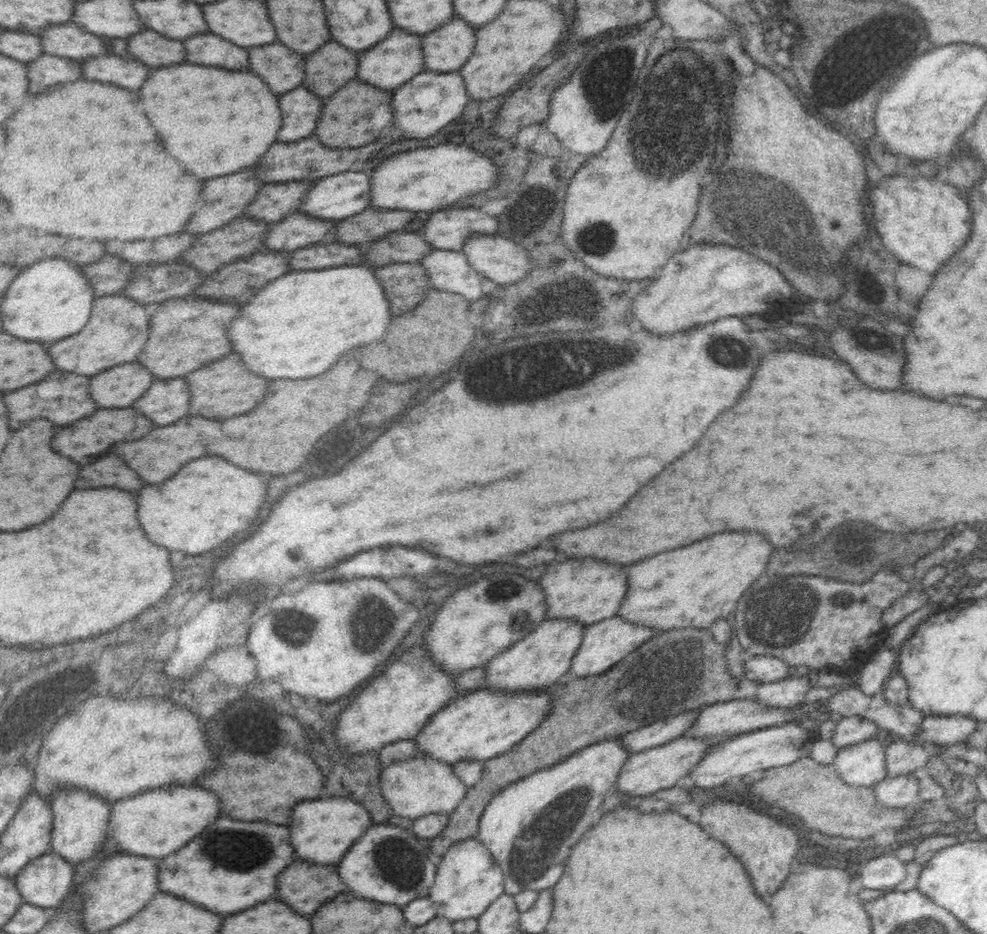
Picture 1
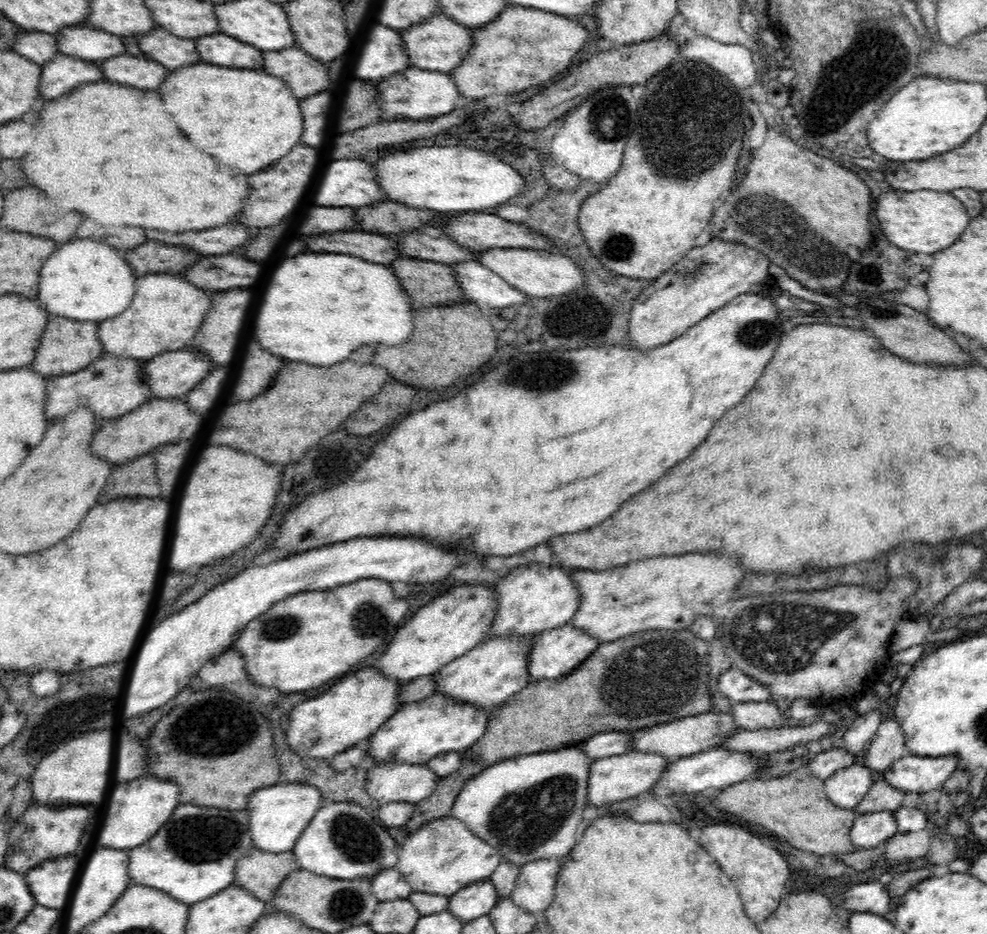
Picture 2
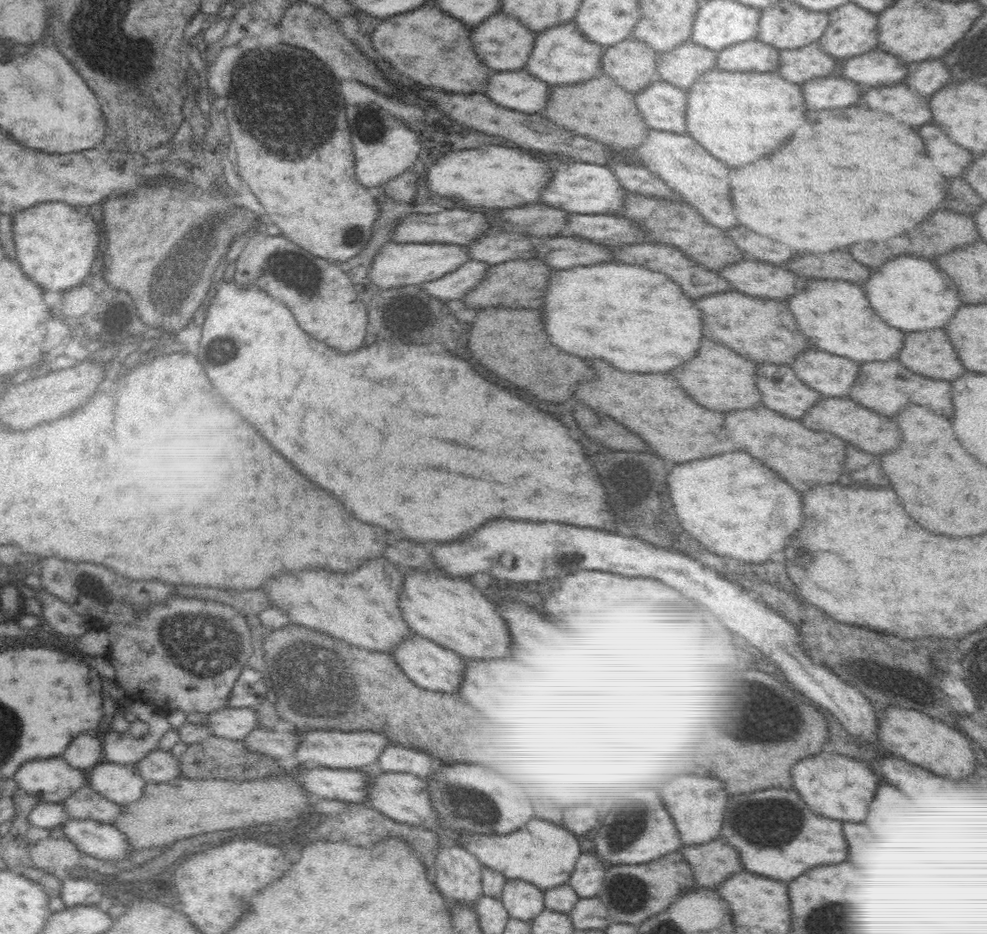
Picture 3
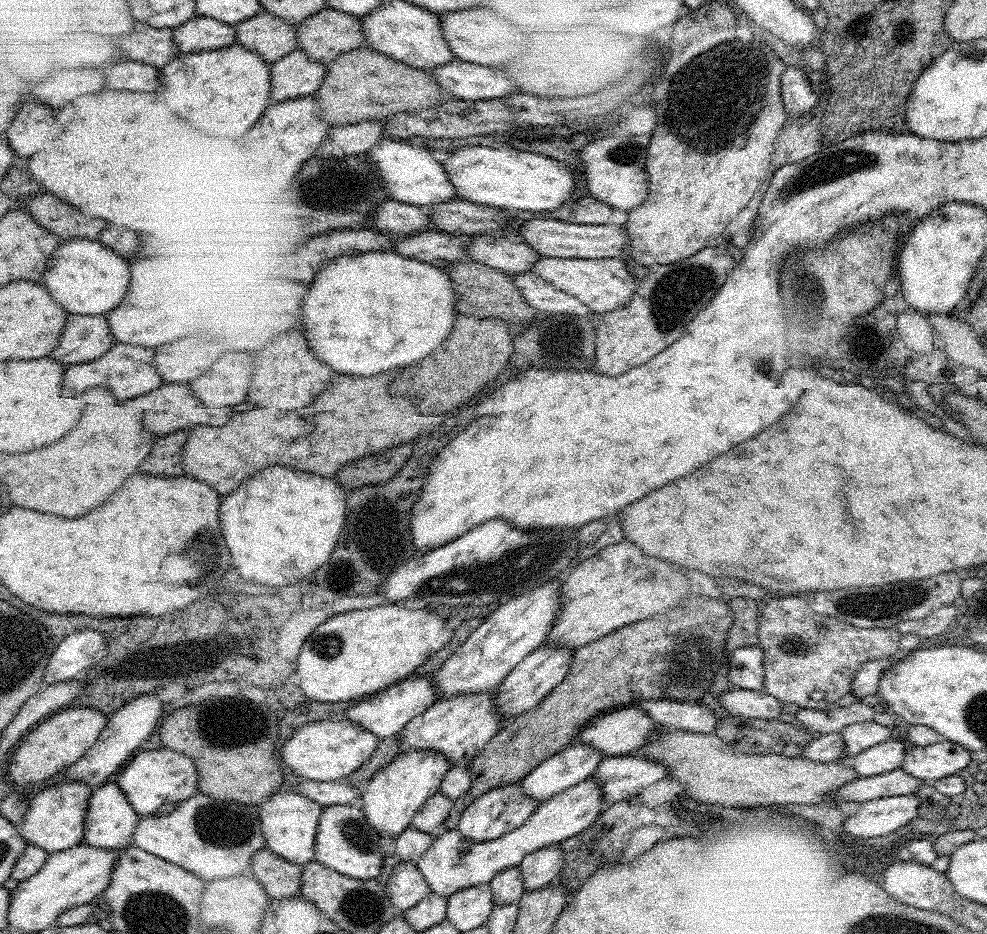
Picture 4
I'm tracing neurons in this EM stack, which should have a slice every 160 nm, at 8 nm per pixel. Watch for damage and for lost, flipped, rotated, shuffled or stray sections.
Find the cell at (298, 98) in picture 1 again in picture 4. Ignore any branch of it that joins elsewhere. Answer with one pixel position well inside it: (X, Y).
(296, 77)

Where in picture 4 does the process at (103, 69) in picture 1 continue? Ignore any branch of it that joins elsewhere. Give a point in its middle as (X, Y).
(140, 77)

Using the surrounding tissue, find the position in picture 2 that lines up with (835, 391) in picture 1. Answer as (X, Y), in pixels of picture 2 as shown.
(834, 352)

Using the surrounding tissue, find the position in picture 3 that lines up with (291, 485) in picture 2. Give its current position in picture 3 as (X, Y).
(674, 483)

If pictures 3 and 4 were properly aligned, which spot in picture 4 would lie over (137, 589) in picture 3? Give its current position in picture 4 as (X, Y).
(870, 592)

